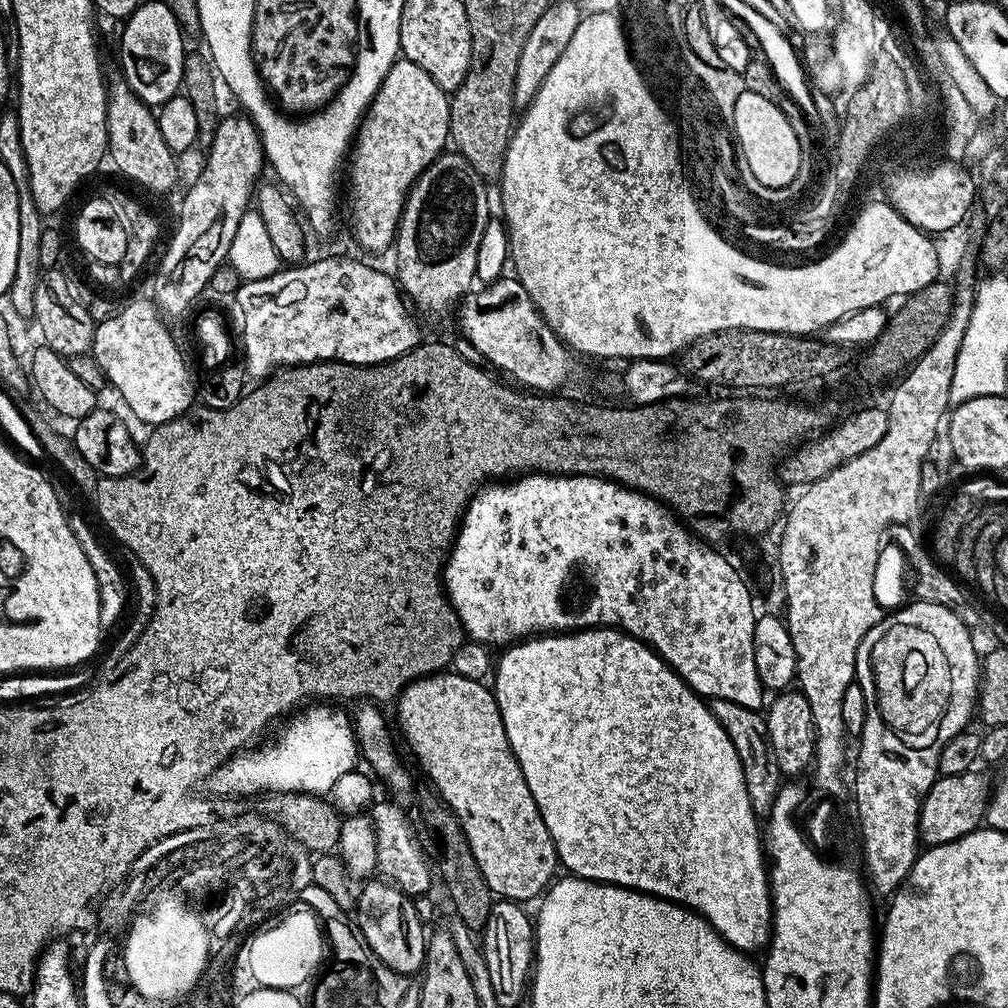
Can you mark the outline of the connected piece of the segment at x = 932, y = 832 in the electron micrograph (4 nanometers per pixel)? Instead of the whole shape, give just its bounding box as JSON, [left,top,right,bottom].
[920,770,994,845]

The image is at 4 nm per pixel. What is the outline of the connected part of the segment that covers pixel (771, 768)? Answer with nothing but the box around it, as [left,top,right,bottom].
[710,700,782,818]

